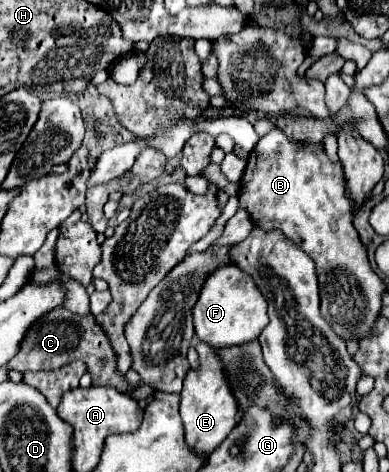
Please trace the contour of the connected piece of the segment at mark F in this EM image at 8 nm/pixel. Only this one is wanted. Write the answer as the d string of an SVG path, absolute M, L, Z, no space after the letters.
M221 266L207 276L193 306L193 326L201 342L217 350L225 346L239 346L241 342L255 340L267 324L267 302L249 274L233 266Z

